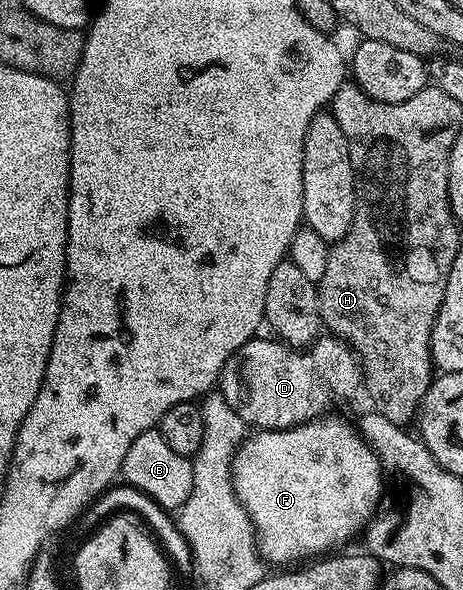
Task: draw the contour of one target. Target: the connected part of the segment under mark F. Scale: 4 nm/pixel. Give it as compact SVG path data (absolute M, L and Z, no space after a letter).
M329 417L312 418L285 430L258 429L250 433L234 453L234 494L253 522L257 549L266 563L297 564L344 547L341 546L344 542L364 531L382 505L383 471L373 447L361 437L361 431L354 423L352 426L345 418Z

